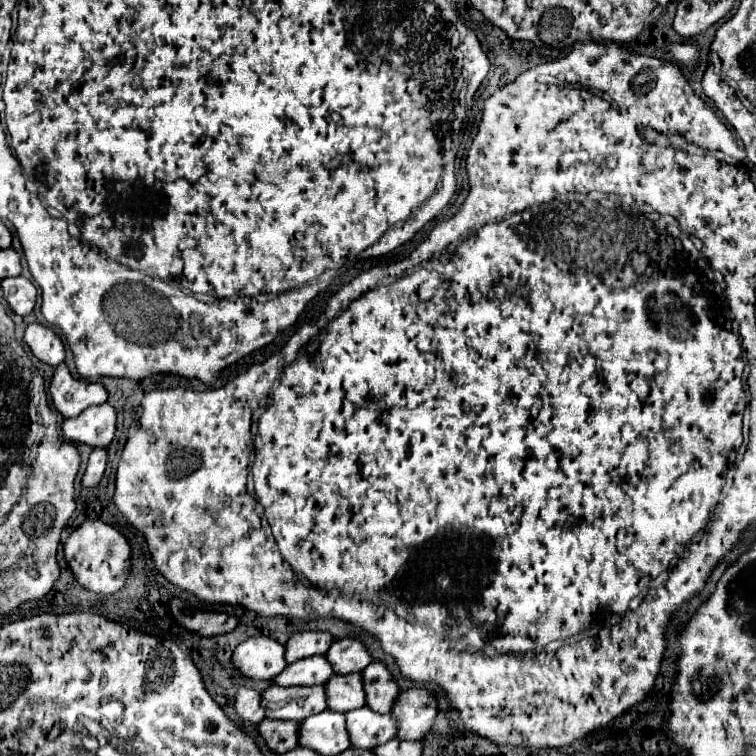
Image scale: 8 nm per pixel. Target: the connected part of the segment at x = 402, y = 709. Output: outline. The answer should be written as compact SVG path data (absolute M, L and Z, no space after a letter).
M410 688L400 692L392 708L392 716L400 722L400 740L422 740L438 714L436 696L426 688Z

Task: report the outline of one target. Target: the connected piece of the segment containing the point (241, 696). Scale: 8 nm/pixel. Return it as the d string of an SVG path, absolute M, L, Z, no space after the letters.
M238 688L236 694L236 712L242 720L262 722L266 718L266 708L262 706L262 696L254 688Z

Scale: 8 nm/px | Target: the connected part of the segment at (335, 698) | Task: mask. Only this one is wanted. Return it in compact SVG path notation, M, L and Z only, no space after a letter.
M360 672L334 674L324 686L328 688L328 710L332 712L348 712L366 704Z

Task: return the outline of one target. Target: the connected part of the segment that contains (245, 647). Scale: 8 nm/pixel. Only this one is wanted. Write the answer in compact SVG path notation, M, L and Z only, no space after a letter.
M252 636L236 646L232 662L252 680L274 680L286 668L284 650L272 636Z

